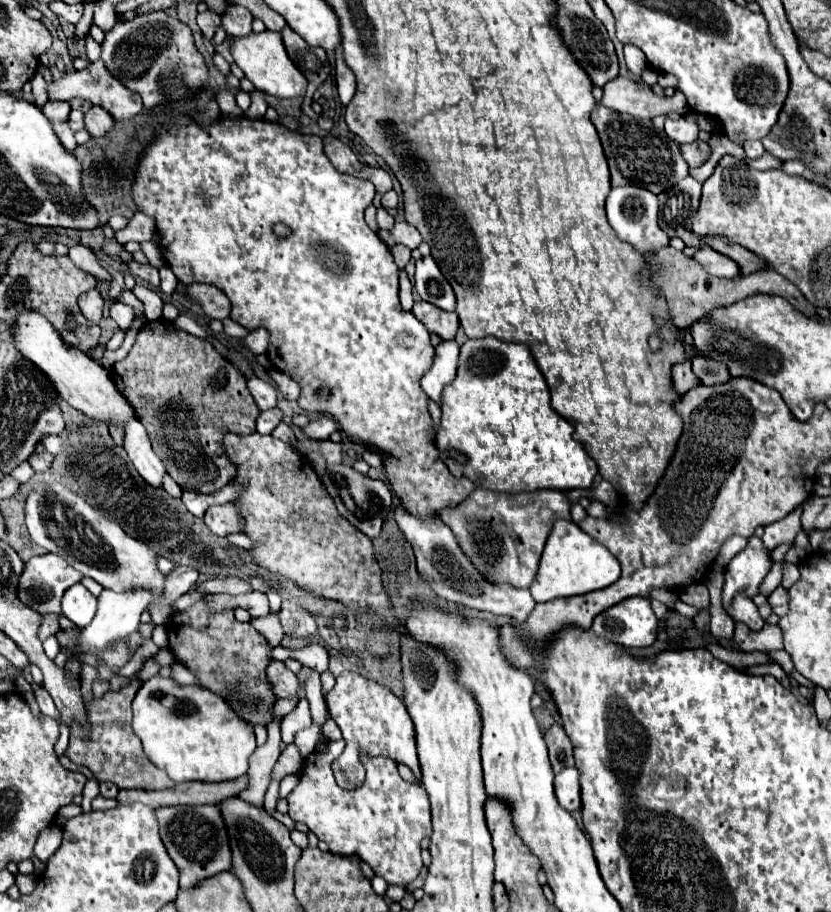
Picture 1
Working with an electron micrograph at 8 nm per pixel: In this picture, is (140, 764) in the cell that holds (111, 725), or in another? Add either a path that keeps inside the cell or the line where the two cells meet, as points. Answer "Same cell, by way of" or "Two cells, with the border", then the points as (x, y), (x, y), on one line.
Same cell, by way of (126, 745)

